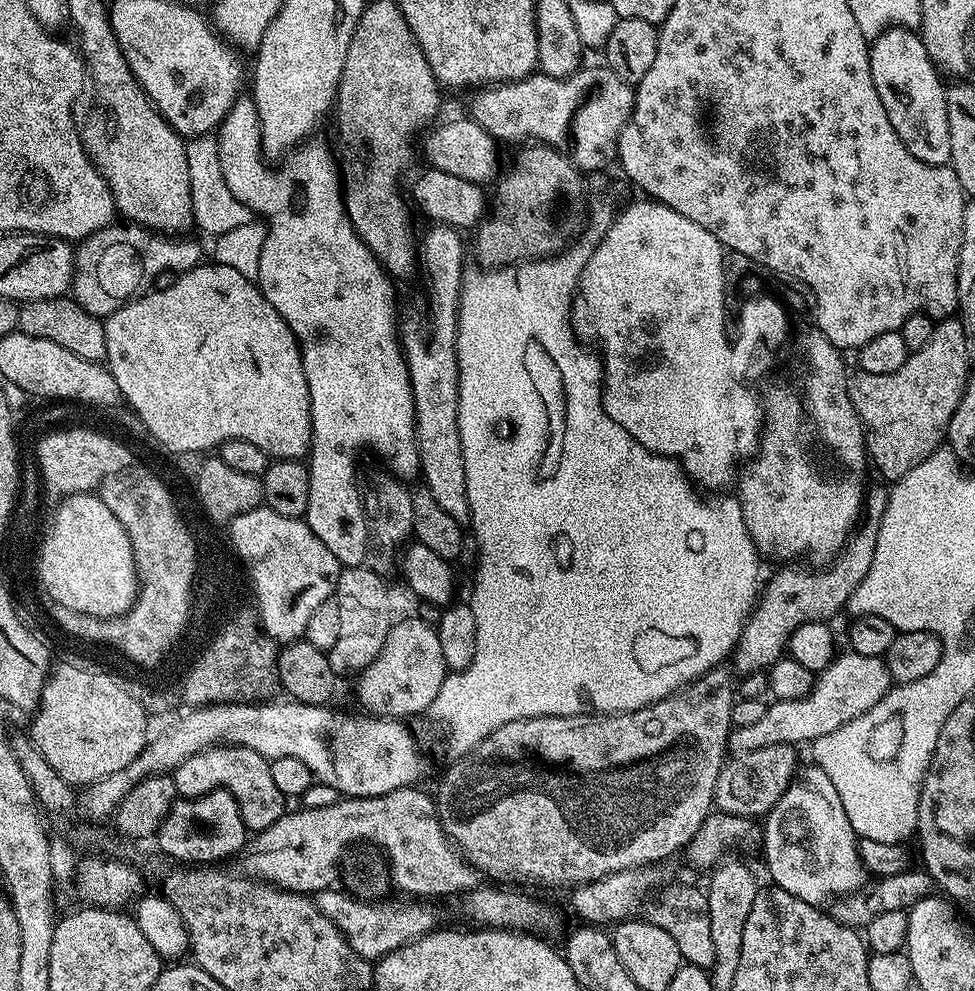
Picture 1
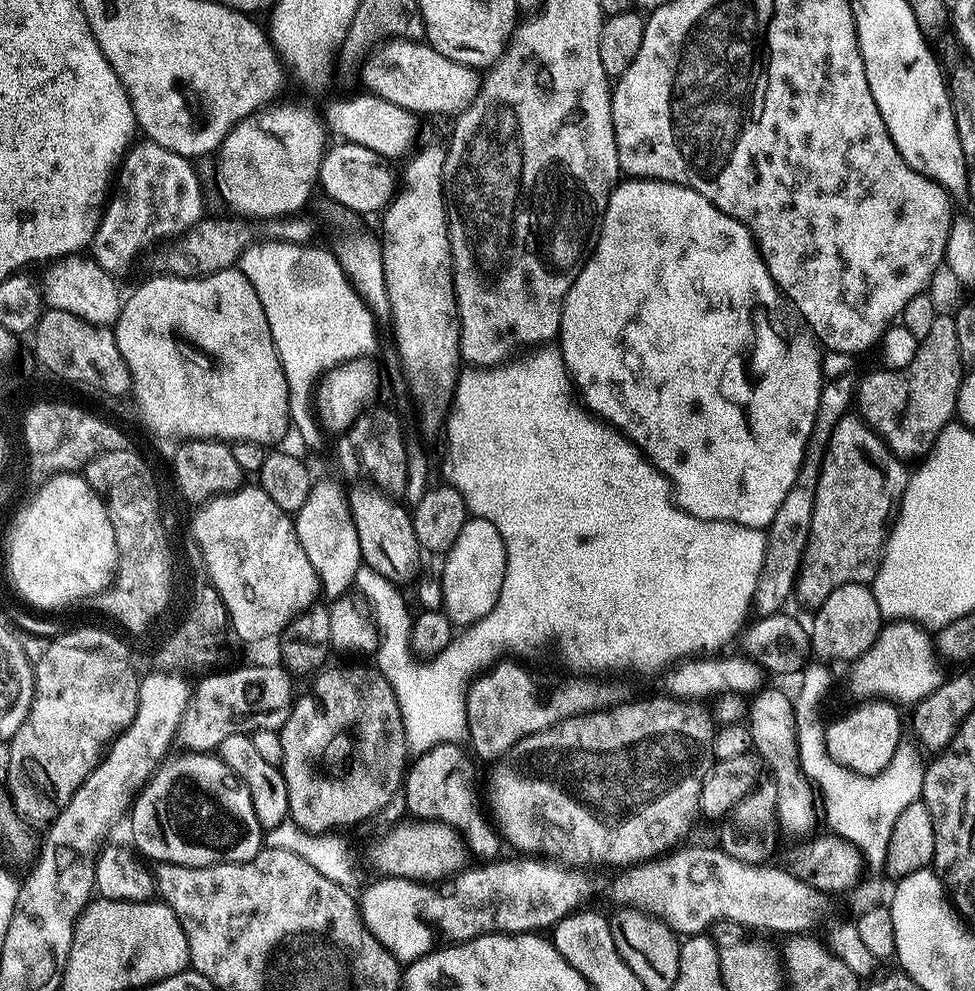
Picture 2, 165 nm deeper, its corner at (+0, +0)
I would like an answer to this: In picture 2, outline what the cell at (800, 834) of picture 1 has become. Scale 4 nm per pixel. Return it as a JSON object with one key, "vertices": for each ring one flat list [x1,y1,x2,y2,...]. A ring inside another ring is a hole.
{"vertices":[[773,686,765,687,751,697,746,723,752,735,755,755,759,756,767,767,768,764,772,767,771,779,776,786,776,818,779,831,788,836,811,837,817,831,818,796,812,780,800,768,800,744,796,740,794,706,780,690]]}

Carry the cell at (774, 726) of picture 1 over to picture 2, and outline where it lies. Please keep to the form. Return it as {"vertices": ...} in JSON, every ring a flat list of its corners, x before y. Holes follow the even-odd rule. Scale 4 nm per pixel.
{"vertices":[[911,620,885,623,880,636,869,652,851,661,852,673,848,684,858,698,879,698,897,706,915,706,924,699,924,680,935,681,937,657,934,655,934,640,924,628]]}

